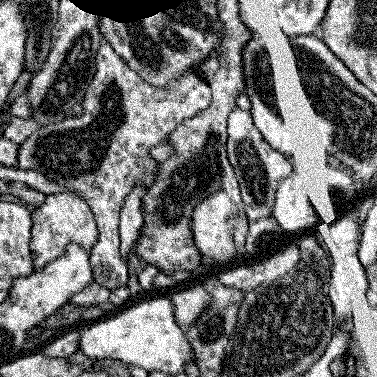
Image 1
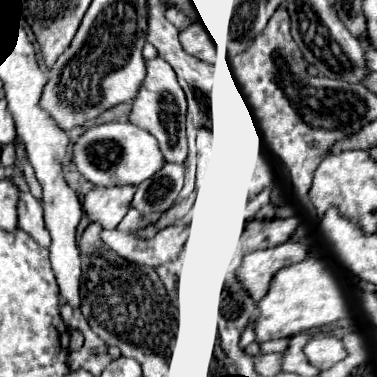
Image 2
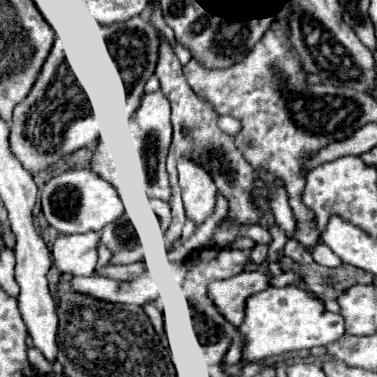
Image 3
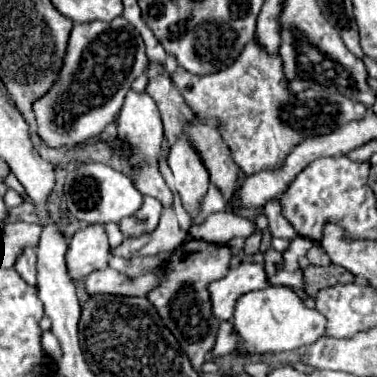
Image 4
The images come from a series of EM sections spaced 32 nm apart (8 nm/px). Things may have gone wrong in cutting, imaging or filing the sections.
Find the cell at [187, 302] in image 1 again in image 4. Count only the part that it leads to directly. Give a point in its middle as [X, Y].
[248, 278]

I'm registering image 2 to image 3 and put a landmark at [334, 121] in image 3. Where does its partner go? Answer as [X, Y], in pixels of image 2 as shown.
[339, 115]

